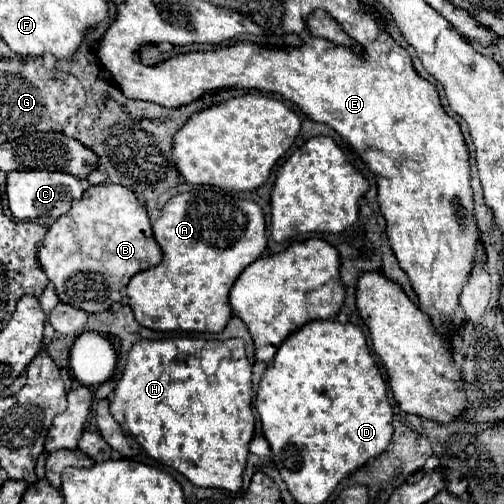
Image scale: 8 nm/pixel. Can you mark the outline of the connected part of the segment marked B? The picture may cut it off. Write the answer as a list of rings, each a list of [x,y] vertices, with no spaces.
[[[99,184],[99,186],[89,186],[83,198],[79,202],[73,202],[71,210],[55,220],[55,224],[45,234],[43,246],[39,246],[37,256],[43,272],[55,284],[61,302],[93,314],[109,310],[111,304],[119,302],[123,298],[123,290],[131,280],[131,276],[135,276],[141,270],[157,266],[163,254],[153,238],[147,210],[137,202],[137,196],[121,186]]]

